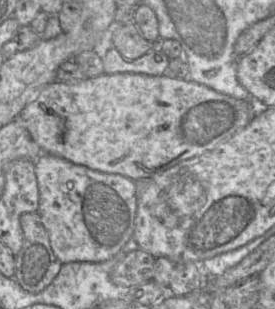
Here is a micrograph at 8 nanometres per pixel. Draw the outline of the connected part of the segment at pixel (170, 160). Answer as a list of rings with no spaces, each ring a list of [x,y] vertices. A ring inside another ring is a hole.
[[[116,73],[102,74],[74,84],[54,81],[23,108],[18,118],[44,153],[95,171],[120,174],[137,181],[214,148],[248,125],[257,110],[254,100],[233,98],[189,78]]]

